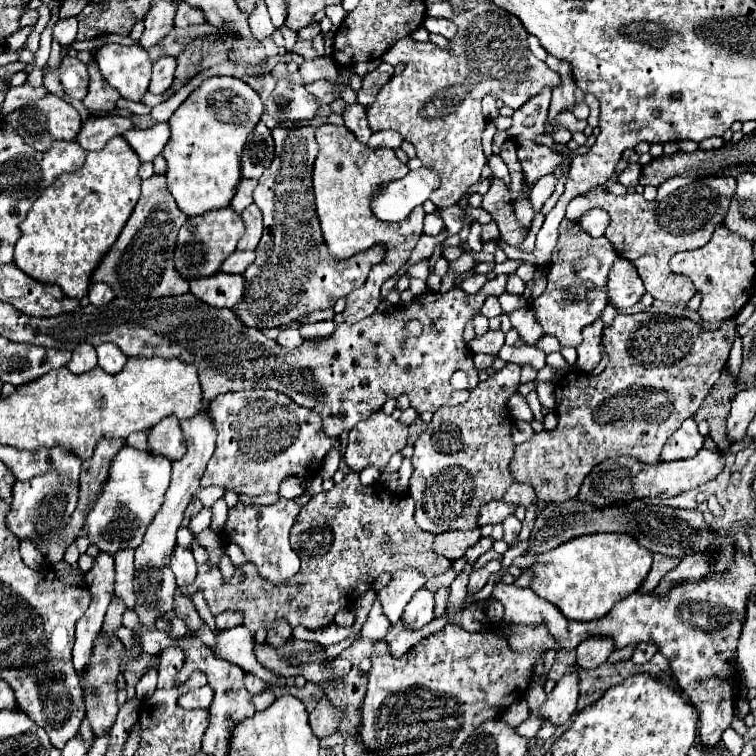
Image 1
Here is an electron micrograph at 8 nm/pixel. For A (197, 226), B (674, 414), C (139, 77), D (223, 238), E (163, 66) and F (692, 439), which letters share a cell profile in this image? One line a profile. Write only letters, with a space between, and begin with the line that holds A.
A D
B
C
E
F

